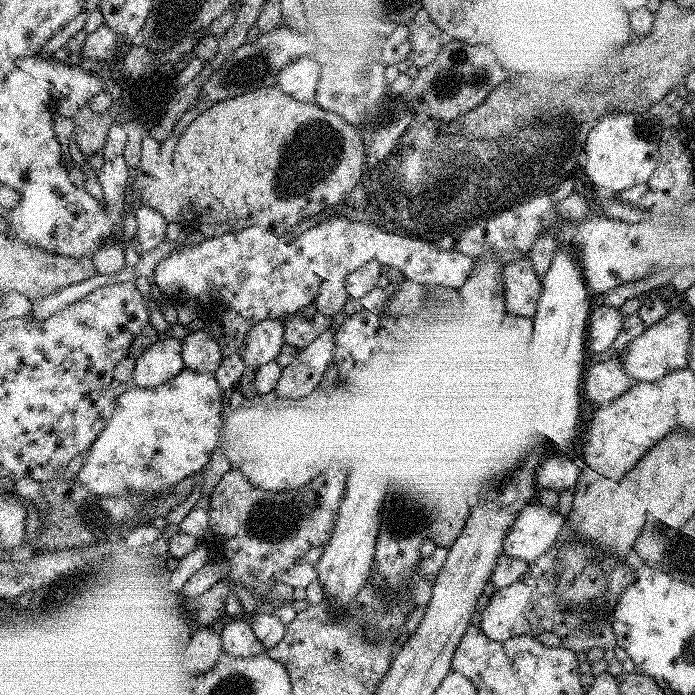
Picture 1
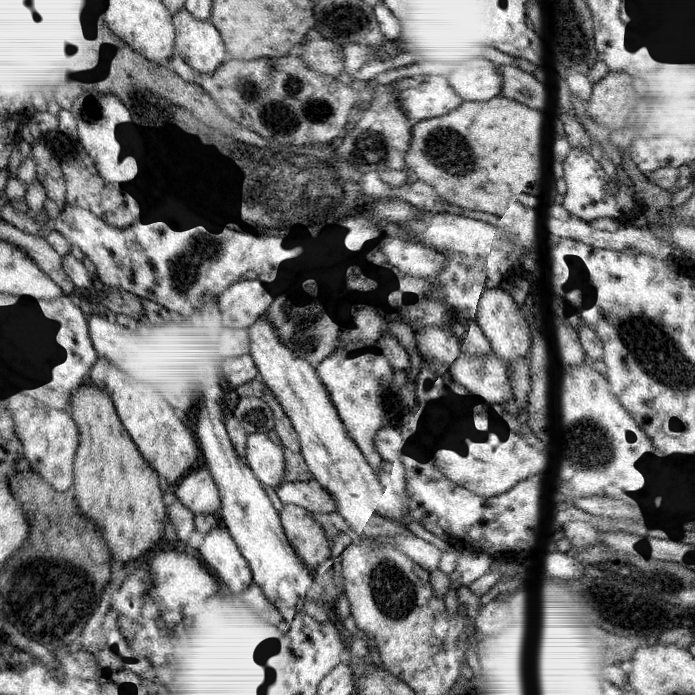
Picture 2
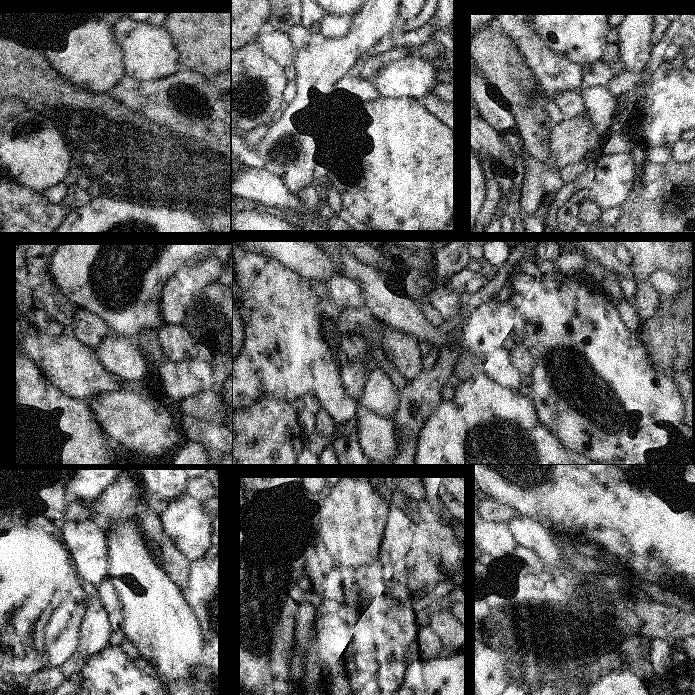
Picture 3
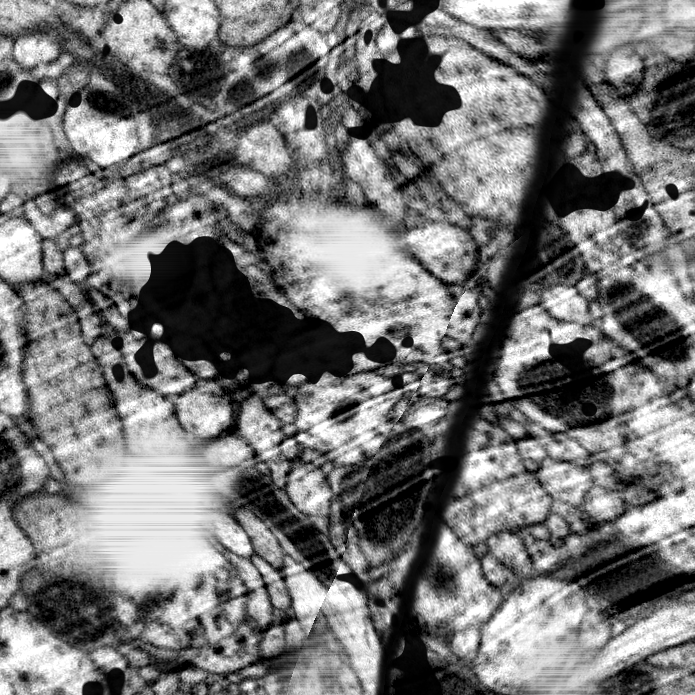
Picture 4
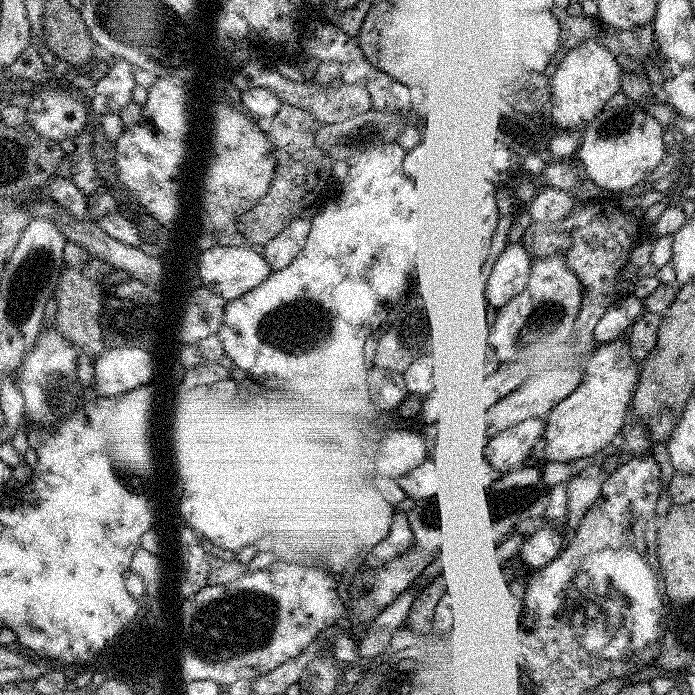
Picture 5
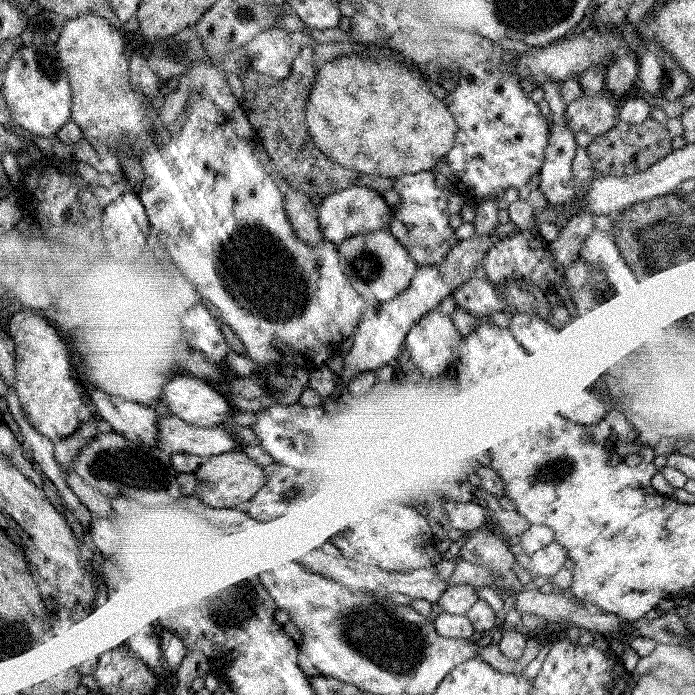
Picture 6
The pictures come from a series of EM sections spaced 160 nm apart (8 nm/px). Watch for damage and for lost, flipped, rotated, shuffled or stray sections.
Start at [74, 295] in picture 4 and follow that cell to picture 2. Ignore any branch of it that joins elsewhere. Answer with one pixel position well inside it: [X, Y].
[41, 252]

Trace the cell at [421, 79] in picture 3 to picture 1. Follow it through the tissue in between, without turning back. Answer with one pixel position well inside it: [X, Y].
[298, 79]

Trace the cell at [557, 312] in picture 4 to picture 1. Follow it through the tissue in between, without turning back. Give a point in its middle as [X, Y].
[161, 362]

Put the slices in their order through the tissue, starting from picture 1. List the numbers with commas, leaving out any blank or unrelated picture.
1, 2, 3, 4, 5, 6

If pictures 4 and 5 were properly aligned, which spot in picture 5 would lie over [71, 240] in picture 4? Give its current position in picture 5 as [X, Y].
[661, 266]

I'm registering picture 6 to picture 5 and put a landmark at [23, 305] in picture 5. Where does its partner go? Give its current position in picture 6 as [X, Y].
[601, 288]

